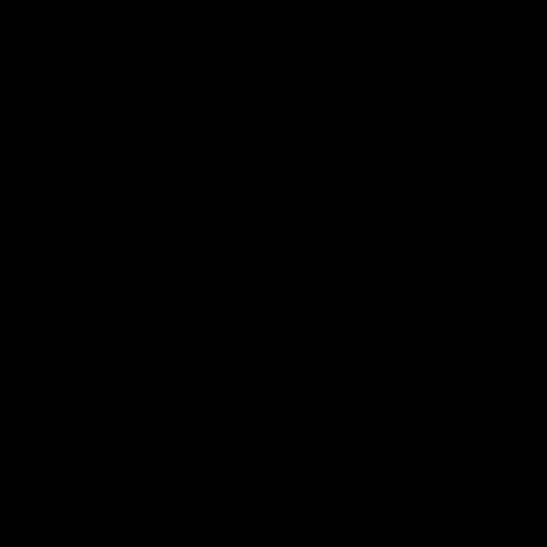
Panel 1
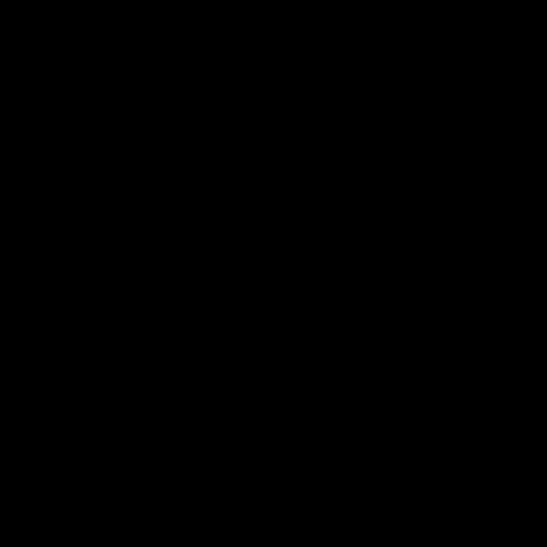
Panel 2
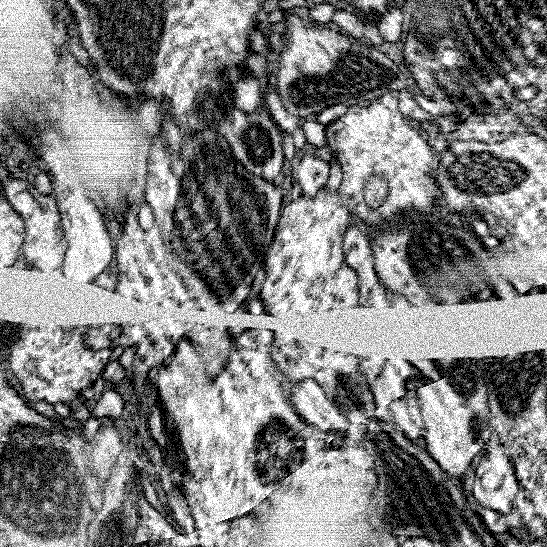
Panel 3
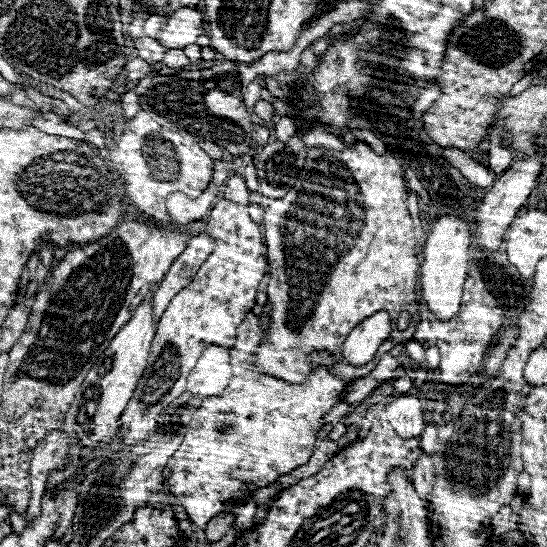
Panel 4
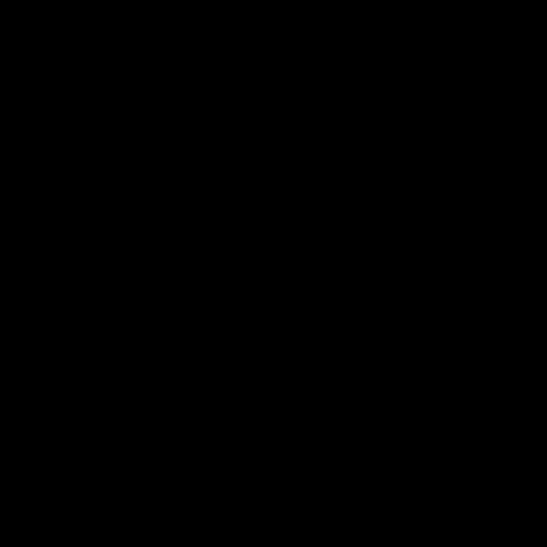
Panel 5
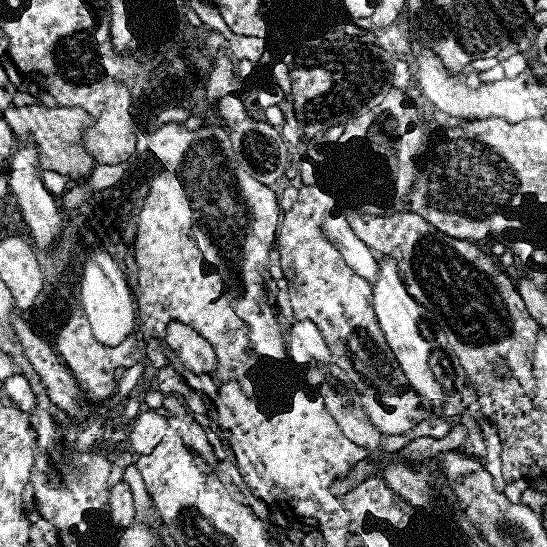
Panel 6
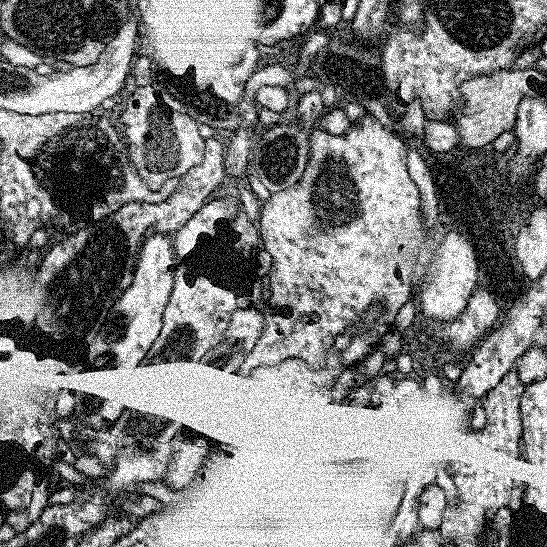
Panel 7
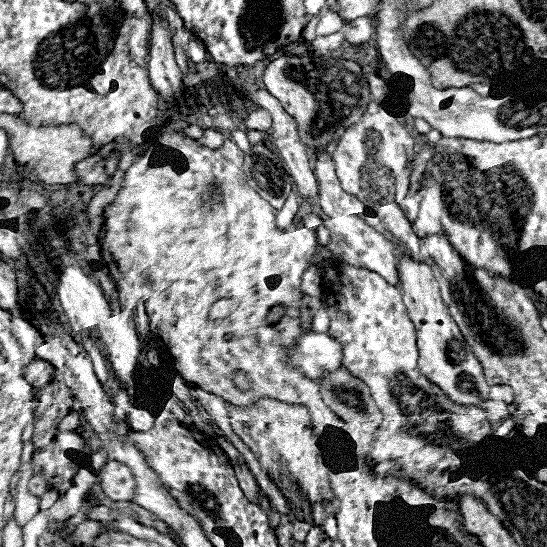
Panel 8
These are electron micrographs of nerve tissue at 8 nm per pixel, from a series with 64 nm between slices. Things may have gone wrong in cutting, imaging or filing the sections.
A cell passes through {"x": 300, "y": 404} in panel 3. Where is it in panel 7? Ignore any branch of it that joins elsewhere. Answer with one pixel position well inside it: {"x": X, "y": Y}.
{"x": 246, "y": 324}

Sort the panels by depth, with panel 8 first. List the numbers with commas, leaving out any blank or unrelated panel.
8, 7, 6, 4, 3

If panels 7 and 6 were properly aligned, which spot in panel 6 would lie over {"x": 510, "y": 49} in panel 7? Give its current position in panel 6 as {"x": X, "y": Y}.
{"x": 50, "y": 86}

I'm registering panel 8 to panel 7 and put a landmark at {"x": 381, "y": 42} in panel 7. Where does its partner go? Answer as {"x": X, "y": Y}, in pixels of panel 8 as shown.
{"x": 153, "y": 80}

